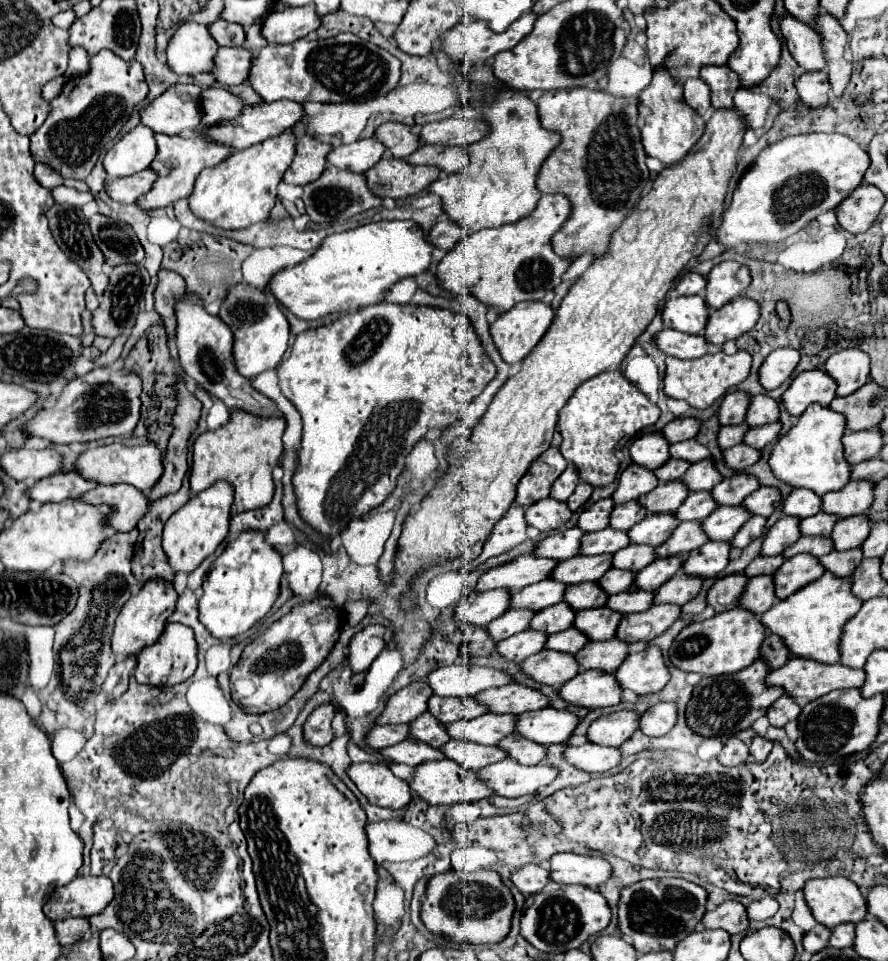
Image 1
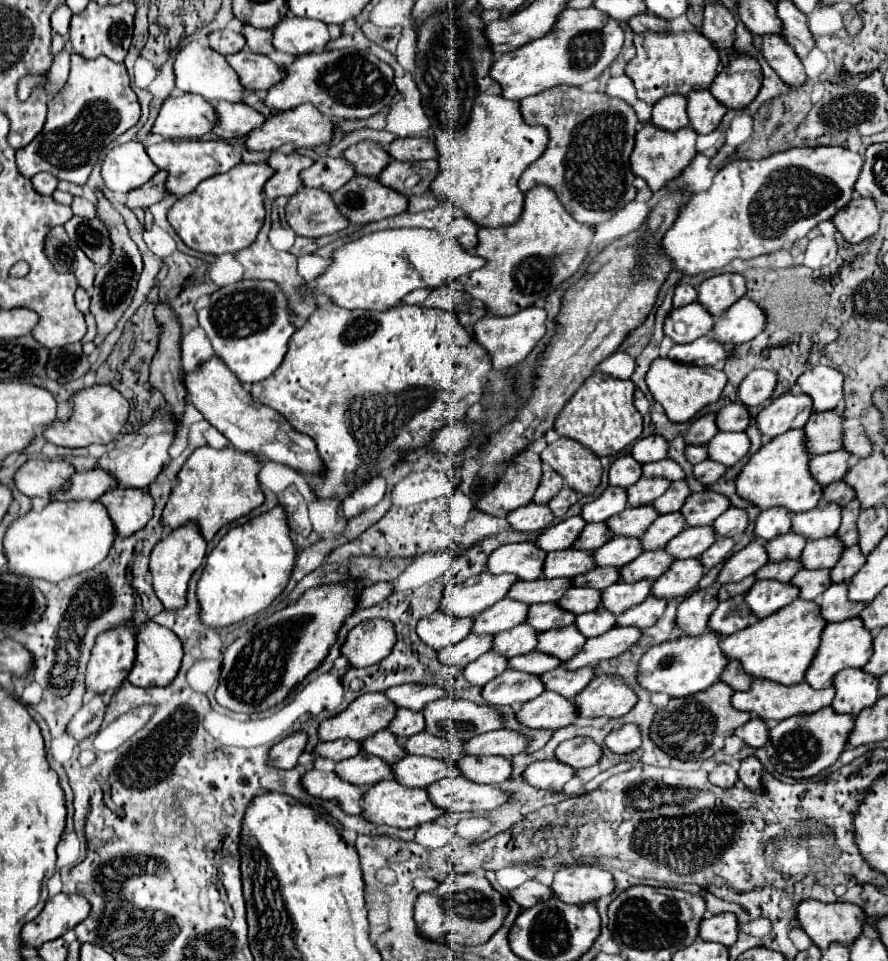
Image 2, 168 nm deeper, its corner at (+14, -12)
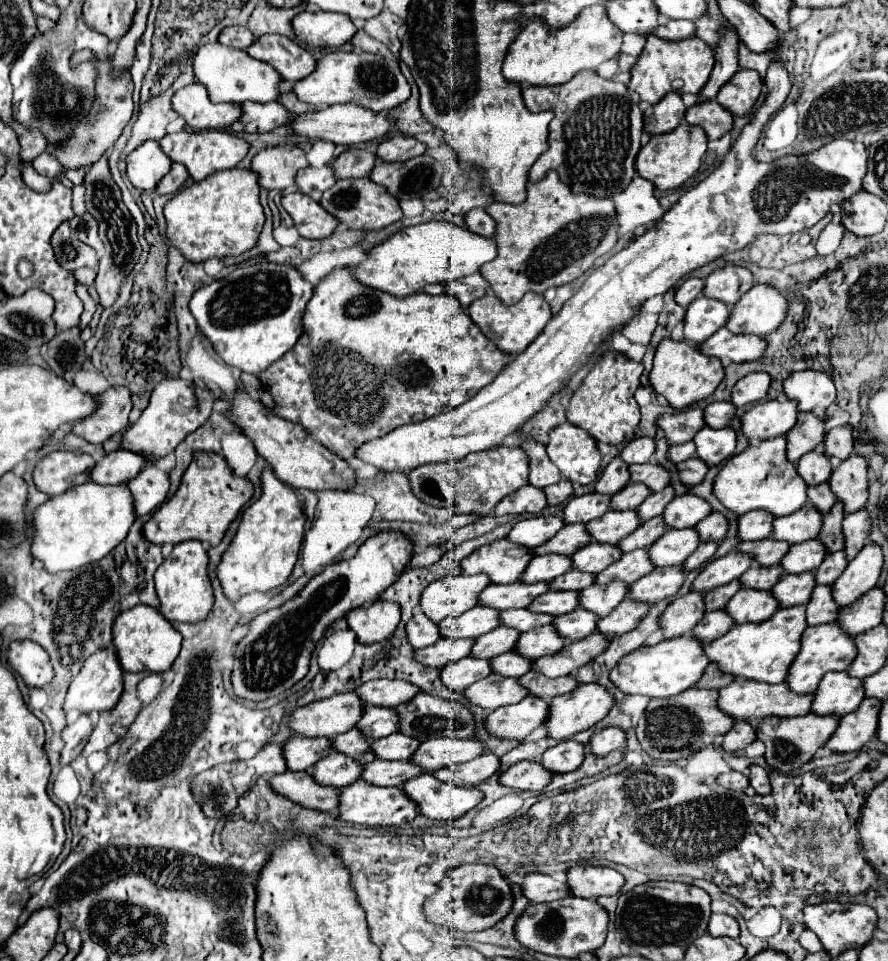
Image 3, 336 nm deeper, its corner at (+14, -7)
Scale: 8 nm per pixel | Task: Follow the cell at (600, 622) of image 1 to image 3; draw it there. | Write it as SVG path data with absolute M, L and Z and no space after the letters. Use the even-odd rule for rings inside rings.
M552 625L536 627L532 631L526 631L518 637L518 643L514 645L514 651L526 659L538 659L544 655L554 655L564 645L564 639L554 631Z

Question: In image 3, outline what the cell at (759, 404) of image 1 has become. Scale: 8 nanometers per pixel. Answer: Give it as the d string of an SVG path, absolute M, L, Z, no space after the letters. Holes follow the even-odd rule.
M730 401L710 403L704 409L704 421L706 421L706 425L710 425L714 429L722 429L722 427L730 425L730 421L734 419L734 411L736 411L736 407Z

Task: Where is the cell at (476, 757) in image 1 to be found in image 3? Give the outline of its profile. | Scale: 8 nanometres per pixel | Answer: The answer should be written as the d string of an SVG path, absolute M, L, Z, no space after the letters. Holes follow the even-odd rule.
M370 761L364 765L360 779L380 787L400 787L404 781L422 775L422 769L408 761Z

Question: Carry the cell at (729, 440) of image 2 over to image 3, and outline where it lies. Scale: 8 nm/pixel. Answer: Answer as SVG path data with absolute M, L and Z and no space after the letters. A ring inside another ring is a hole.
M702 427L702 431L698 431L692 441L696 445L698 459L702 459L706 465L718 465L734 455L736 433L730 427L726 429Z

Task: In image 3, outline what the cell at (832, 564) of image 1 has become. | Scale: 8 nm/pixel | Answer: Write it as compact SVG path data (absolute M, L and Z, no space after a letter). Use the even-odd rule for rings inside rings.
M800 573L800 575L782 575L782 579L772 587L774 599L778 599L780 607L792 605L806 605L812 589L816 587L814 573Z

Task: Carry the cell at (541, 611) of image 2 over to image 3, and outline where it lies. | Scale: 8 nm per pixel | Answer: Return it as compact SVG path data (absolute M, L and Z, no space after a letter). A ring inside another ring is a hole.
M508 609L502 611L502 625L504 627L514 627L516 631L524 633L540 625L550 625L554 617L550 615L540 615L540 613L530 613L528 609Z

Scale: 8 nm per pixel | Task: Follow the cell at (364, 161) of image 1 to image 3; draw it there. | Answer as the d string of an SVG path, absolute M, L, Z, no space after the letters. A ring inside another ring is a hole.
M324 165L320 169L306 167L296 173L298 191L304 195L310 195L314 201L320 201L322 193L326 189L330 189L334 183L336 183L336 179L334 179L334 171L330 165Z

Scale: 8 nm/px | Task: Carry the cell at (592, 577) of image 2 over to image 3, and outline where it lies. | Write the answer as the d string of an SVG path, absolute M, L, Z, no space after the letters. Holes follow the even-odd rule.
M570 569L564 575L550 581L550 589L552 591L582 591L584 587L588 587L592 583L594 583L594 575Z

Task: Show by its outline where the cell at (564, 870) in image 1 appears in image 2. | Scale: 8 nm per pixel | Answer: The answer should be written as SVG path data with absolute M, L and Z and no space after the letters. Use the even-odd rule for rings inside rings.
M570 866L560 868L554 874L552 892L562 902L568 904L586 904L602 896L608 896L614 890L612 874L598 866Z

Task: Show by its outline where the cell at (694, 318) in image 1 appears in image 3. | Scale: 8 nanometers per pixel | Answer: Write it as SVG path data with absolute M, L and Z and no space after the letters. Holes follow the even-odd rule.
M700 295L700 299L690 303L686 311L684 339L690 343L702 343L718 329L722 329L728 319L730 319L730 311L726 303Z

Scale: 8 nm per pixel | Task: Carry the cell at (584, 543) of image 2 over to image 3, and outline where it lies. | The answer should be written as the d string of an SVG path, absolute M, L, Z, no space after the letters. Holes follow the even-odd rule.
M574 523L574 525L566 525L562 527L562 531L558 531L558 535L554 535L554 539L546 541L542 547L532 549L532 555L574 555L574 551L582 549L586 543L590 543L590 535L586 533L586 527L582 523Z

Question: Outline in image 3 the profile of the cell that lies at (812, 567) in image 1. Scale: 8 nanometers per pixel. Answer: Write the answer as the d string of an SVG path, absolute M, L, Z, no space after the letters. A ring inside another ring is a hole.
M740 589L724 607L724 611L732 617L736 625L762 623L770 619L776 609L778 603L770 591L754 591L754 589Z

